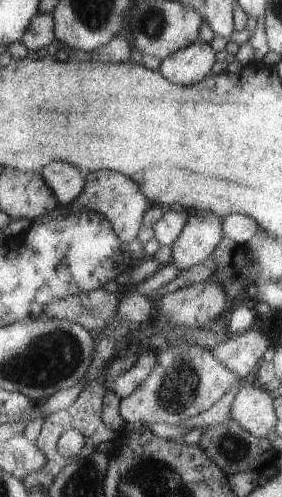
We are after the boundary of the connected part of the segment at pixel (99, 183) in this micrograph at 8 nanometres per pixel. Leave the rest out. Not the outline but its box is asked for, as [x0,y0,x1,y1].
[68,170,151,243]

